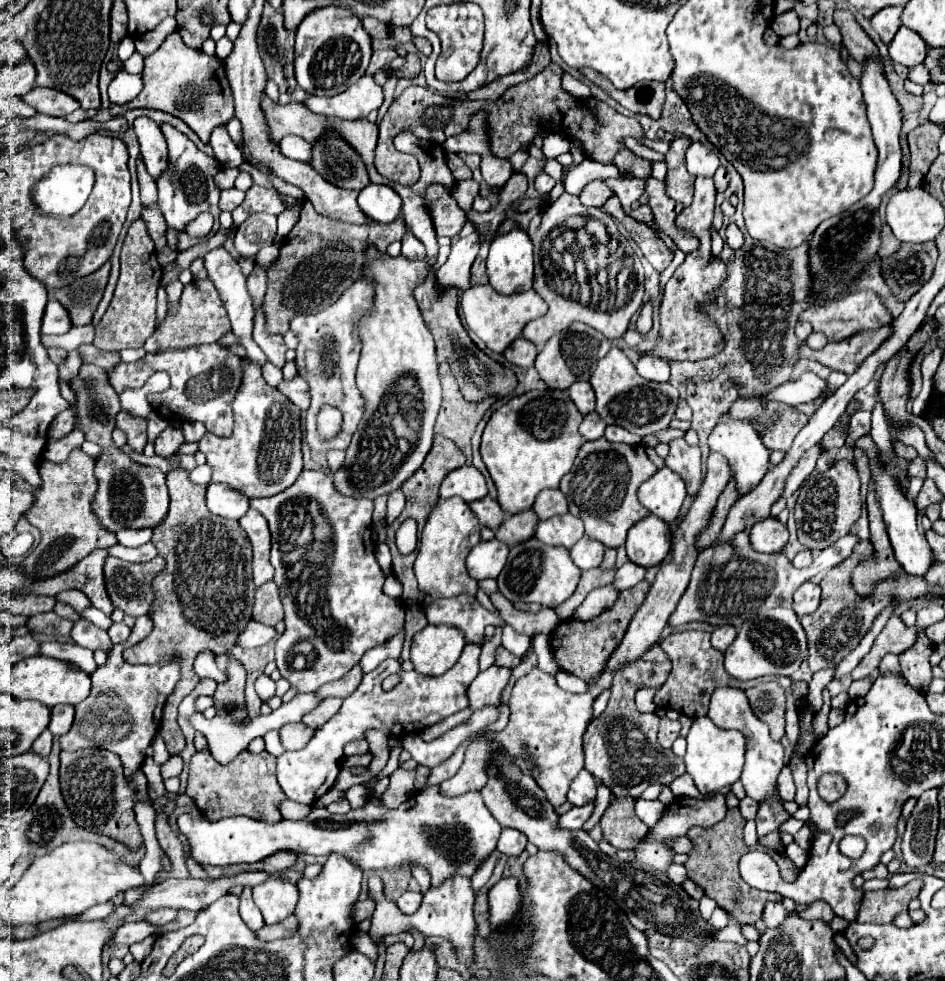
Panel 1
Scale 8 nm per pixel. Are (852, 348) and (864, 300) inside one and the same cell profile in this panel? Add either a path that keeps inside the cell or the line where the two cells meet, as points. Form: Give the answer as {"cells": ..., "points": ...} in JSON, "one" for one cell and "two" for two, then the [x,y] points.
{"cells":"two","points":[[829,342],[840,342],[840,340],[848,339],[850,336],[864,330],[877,330],[893,321]]}

